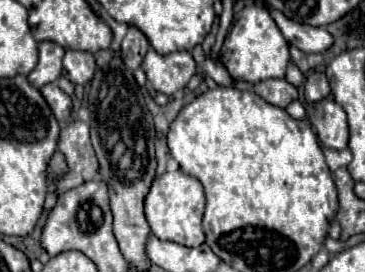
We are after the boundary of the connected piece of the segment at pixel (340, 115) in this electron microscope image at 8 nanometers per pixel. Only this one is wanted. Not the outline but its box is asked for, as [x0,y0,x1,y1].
[307,96,349,150]

